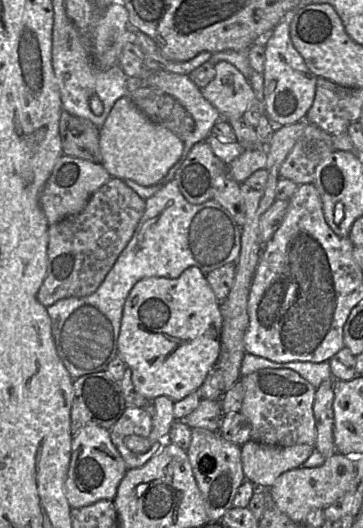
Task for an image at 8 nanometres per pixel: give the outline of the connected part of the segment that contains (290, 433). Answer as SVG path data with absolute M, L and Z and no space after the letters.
M260 369L240 381L245 395L239 412L250 421L250 441L278 447L314 446L317 429L313 403L317 388L291 369Z

